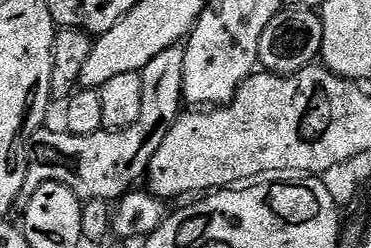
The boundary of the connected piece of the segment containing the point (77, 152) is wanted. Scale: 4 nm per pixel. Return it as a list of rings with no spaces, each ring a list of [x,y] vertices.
[[[176,45],[157,53],[153,61],[143,68],[143,104],[141,105],[141,117],[127,131],[98,131],[92,135],[73,135],[66,129],[60,131],[44,130],[38,136],[37,143],[43,148],[39,156],[27,168],[27,187],[34,189],[42,183],[63,183],[80,199],[106,199],[118,201],[136,186],[135,183],[144,178],[161,145],[169,137],[169,129],[179,120],[183,102],[183,47]]]

